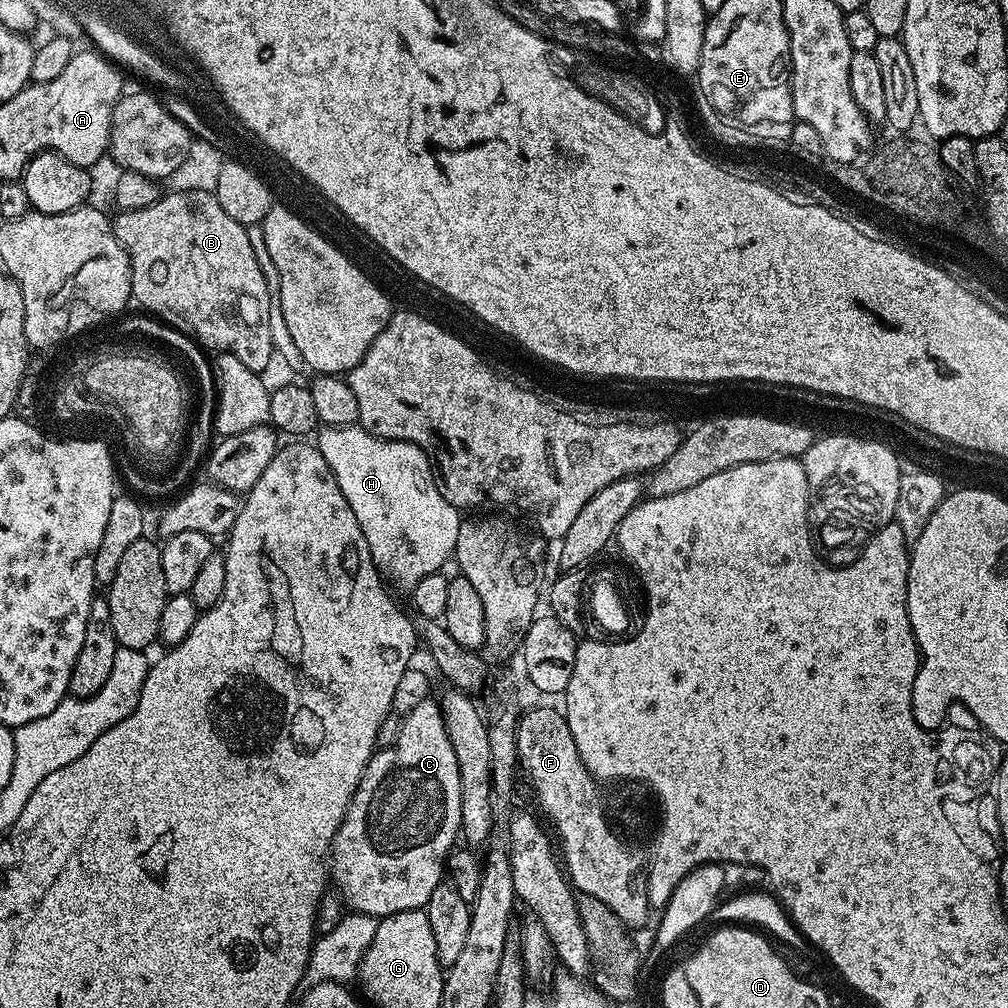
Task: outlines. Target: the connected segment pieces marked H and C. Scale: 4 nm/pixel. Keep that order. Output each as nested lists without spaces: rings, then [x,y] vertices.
[[[324,426],[319,436],[322,458],[354,510],[381,573],[391,583],[410,590],[428,574],[441,571],[443,564],[453,559],[462,512],[443,496],[428,455],[408,440],[384,440],[359,426]]]
[[[432,698],[423,700],[403,720],[396,741],[389,748],[373,752],[330,849],[330,880],[340,887],[343,903],[351,911],[373,918],[423,909],[430,894],[445,879],[446,857],[462,832],[458,758],[454,758],[454,746],[450,746],[450,738],[446,736],[439,703]]]

